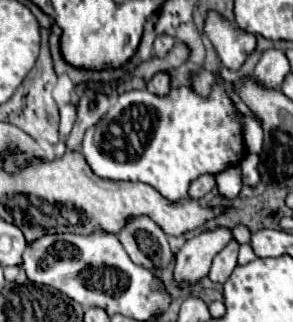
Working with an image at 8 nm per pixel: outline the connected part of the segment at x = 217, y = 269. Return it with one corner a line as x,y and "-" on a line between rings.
232,240
222,252
216,254
208,278
210,278
214,284
224,284
224,280
228,280
228,276
230,276
232,270
236,268
236,256
238,256
238,242

